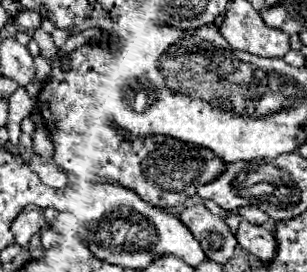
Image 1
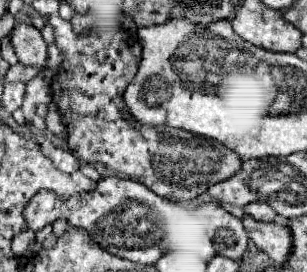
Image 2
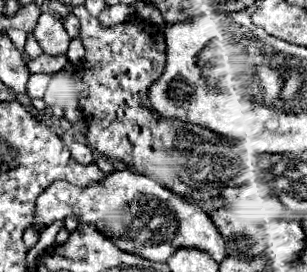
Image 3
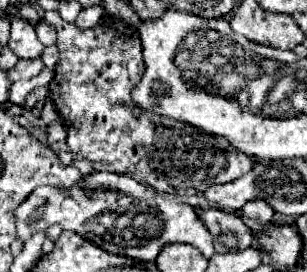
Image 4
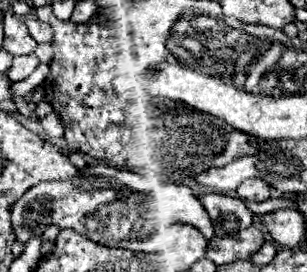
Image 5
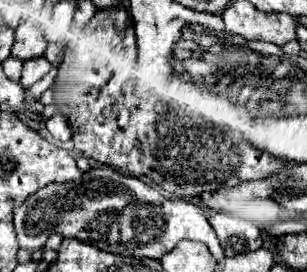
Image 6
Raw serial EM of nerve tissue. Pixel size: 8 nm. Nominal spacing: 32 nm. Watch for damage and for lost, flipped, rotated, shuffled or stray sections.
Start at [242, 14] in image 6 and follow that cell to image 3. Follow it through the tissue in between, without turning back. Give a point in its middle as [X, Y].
[295, 25]

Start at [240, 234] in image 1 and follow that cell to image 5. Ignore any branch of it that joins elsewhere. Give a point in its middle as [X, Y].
[285, 226]

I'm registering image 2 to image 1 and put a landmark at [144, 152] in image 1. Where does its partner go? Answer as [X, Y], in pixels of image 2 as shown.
[156, 148]

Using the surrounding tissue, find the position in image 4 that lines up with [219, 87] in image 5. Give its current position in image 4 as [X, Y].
[225, 105]

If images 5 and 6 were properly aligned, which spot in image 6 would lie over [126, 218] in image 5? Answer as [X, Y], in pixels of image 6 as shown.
[132, 225]

